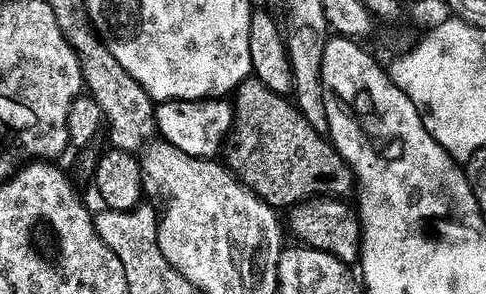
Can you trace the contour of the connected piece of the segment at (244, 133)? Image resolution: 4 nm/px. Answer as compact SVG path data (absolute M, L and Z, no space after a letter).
M254 76L249 77L235 92L233 130L225 144L223 162L246 190L278 212L288 211L310 199L349 200L355 194L356 178L353 169L345 163L337 147L311 128L311 124L288 97L271 91Z

